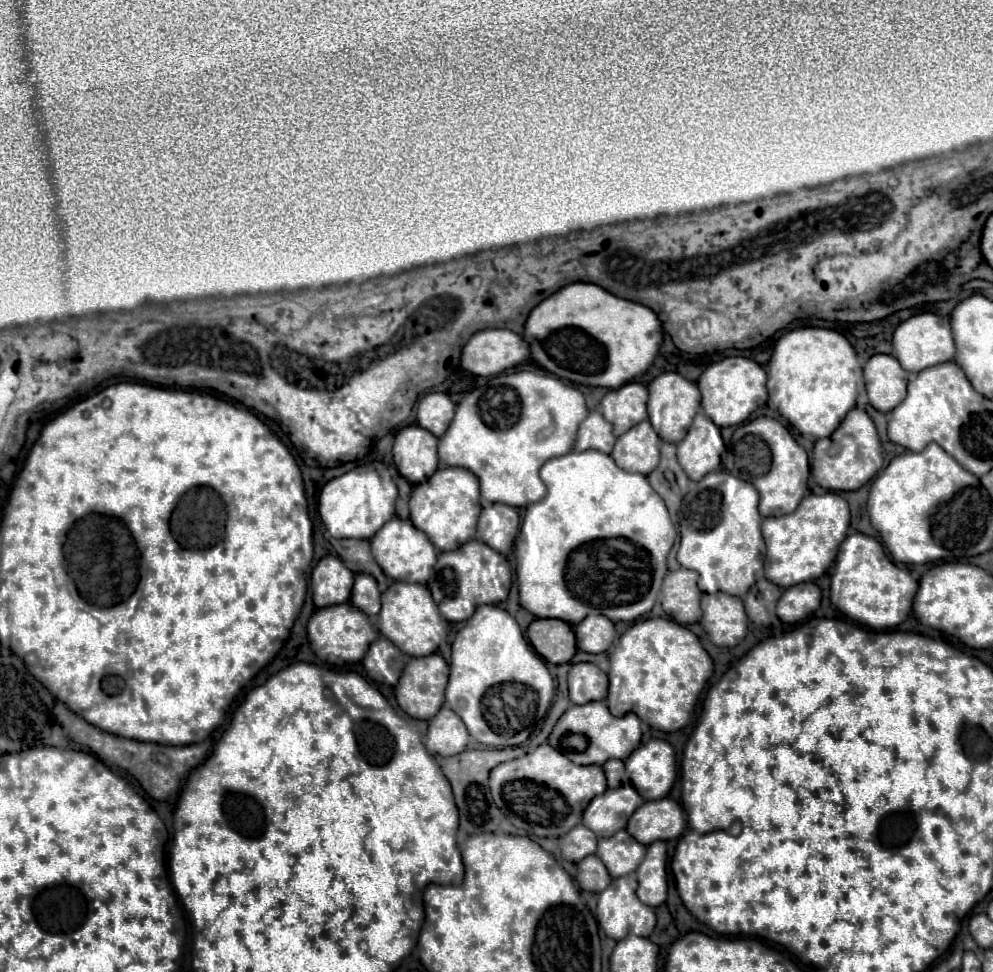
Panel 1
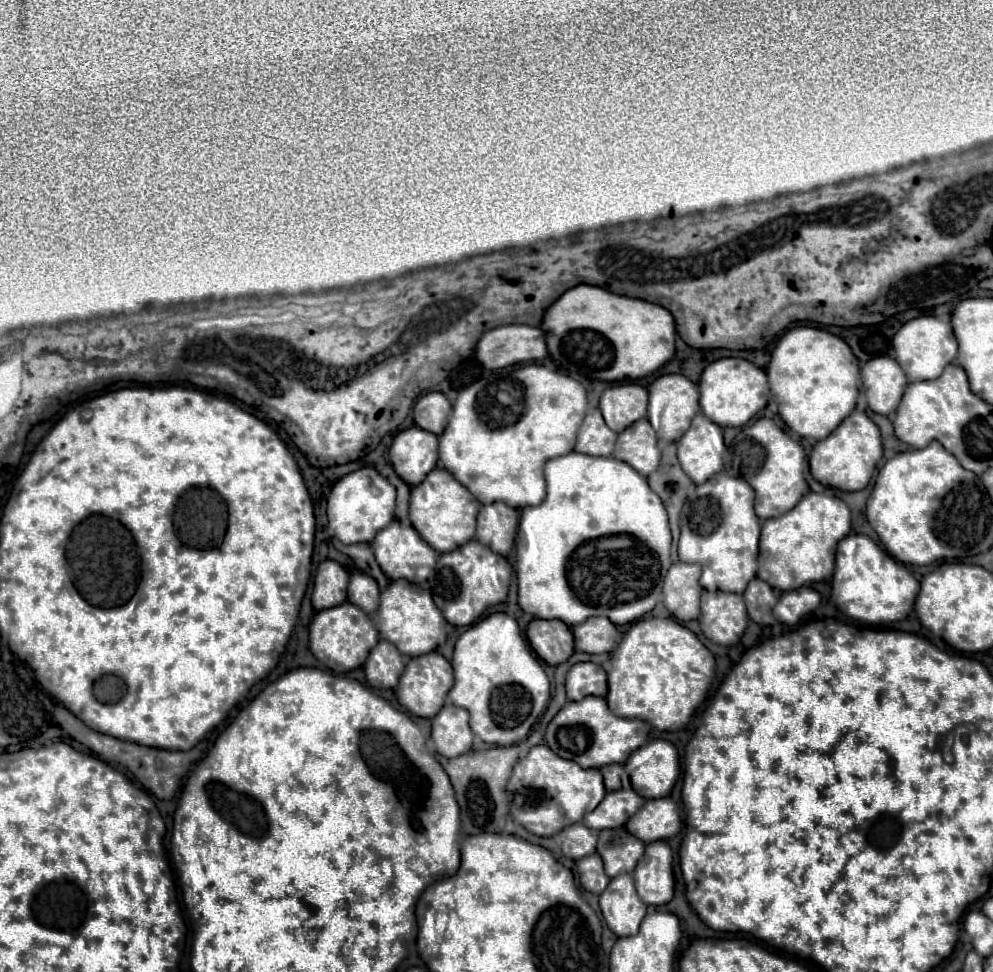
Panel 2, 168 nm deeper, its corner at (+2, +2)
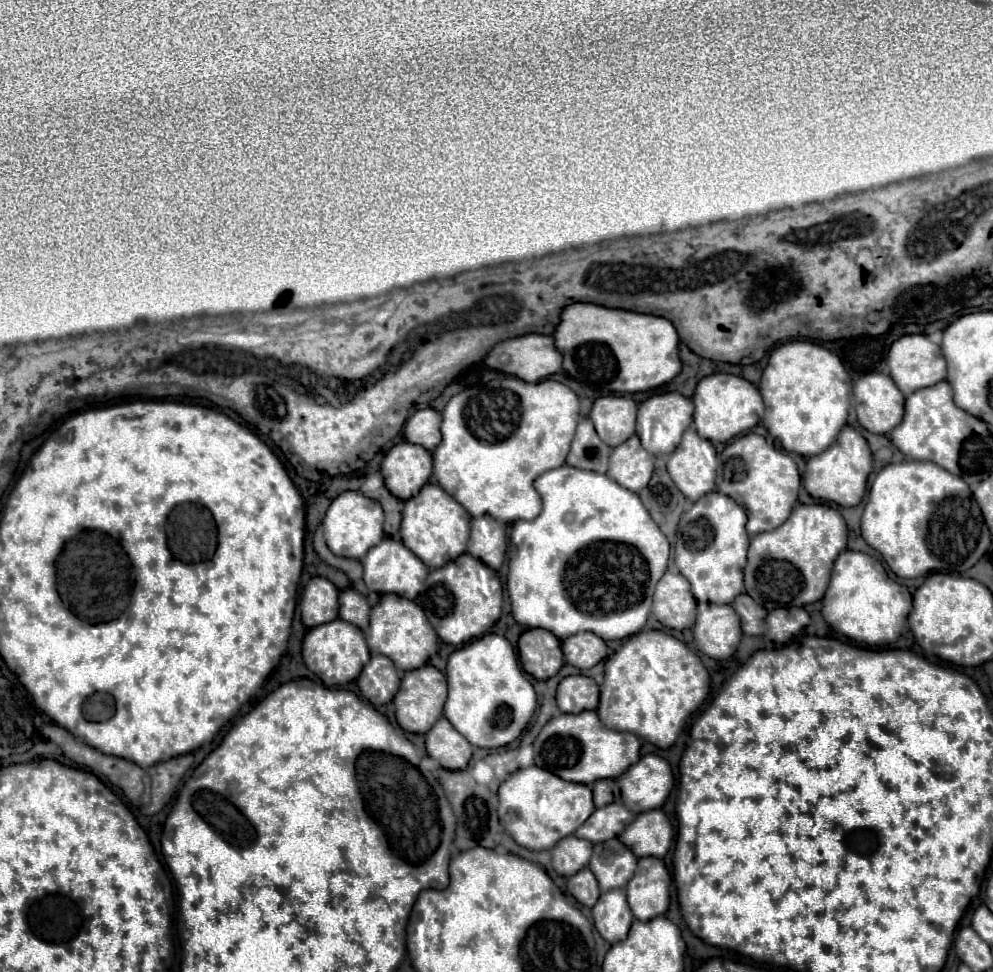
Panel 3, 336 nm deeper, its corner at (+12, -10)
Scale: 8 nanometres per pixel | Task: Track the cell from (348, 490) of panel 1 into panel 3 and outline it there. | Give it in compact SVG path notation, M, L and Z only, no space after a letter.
M348 490L348 492L342 492L338 498L334 498L334 502L328 506L324 514L324 520L322 520L324 540L336 556L358 560L384 538L382 524L384 524L384 510L380 502L364 496L362 492Z

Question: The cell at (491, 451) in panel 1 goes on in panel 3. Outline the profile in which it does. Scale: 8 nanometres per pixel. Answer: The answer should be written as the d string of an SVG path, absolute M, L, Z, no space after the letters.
M506 376L484 388L466 388L452 396L442 412L442 442L432 452L433 473L429 482L442 486L474 518L488 514L502 522L532 520L540 514L540 496L532 482L536 476L564 464L578 424L578 408L578 396L551 378L528 384Z

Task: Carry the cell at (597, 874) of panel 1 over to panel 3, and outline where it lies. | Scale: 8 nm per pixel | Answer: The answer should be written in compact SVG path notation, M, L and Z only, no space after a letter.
M584 868L580 872L576 872L574 876L568 878L568 892L582 904L582 906L588 906L592 908L600 896L600 888L598 888L598 882L596 882L596 876Z

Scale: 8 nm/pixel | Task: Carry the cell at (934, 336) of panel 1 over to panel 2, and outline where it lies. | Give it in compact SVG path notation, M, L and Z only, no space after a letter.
M920 316L920 318L914 318L914 320L906 322L896 332L896 336L892 340L892 346L894 346L894 352L896 352L896 360L902 366L902 370L906 372L910 382L938 378L942 374L942 370L950 362L954 362L956 350L958 350L952 326L942 322L936 316Z

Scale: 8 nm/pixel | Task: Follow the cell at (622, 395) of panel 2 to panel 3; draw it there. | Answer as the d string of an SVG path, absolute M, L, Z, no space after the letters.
M602 396L594 402L590 410L590 420L602 442L608 446L618 446L634 434L638 404L624 396Z

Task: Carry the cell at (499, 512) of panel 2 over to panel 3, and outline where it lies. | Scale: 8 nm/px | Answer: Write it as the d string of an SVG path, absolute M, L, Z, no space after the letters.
M488 514L472 518L466 552L480 558L492 570L498 570L506 556L506 524Z

